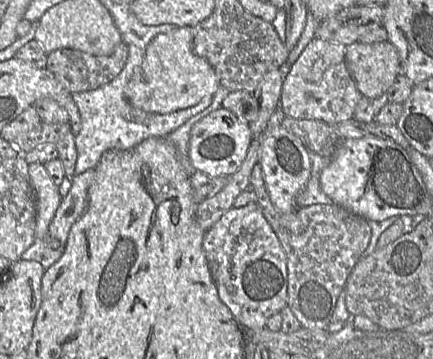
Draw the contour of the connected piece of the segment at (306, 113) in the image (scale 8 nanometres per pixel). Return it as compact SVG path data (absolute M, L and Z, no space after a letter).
M315 37L284 80L280 97L283 113L296 119L320 120L331 126L354 118L363 95L347 68L345 54L345 45Z

